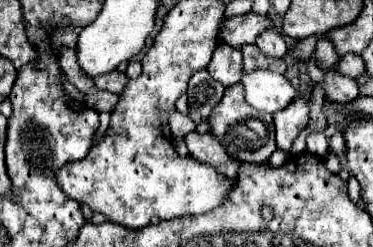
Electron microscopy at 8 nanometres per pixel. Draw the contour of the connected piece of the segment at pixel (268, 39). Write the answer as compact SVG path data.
M271 28L271 30L265 30L257 36L257 42L259 50L267 56L273 56L273 58L283 58L287 54L287 46L285 46L285 40L281 36L281 32L277 28Z

